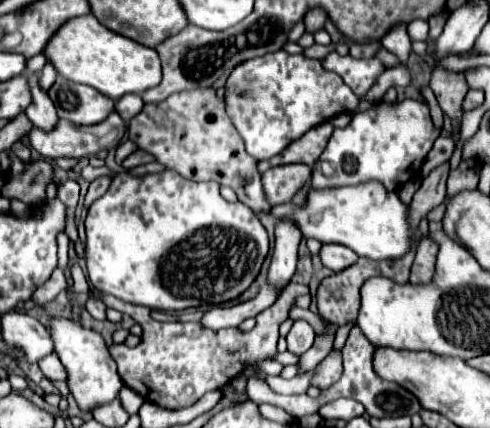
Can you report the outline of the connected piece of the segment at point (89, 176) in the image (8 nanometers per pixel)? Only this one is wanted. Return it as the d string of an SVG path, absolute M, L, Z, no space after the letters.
M91 165L85 167L81 173L81 176L89 182L92 182L94 179L102 175L108 175L112 178L115 174L110 171L110 169L108 169L106 166L94 168Z

